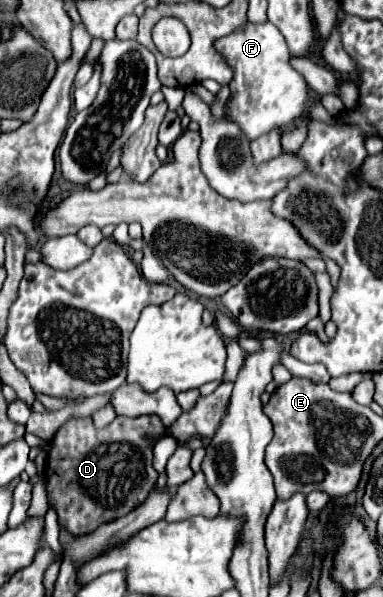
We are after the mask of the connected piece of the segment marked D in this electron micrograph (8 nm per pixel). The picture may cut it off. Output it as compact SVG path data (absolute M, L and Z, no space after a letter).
M117 416L105 428L95 428L93 418L69 418L49 442L49 470L45 470L47 484L47 502L55 508L59 524L65 526L73 536L83 536L93 532L101 524L117 520L137 508L157 484L157 470L153 468L153 448L145 444L145 436L163 438L163 422L157 416Z

